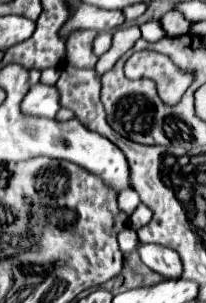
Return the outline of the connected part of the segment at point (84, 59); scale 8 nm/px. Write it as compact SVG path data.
M76 30L66 39L66 61L79 68L94 67L98 57L92 51L95 31Z

